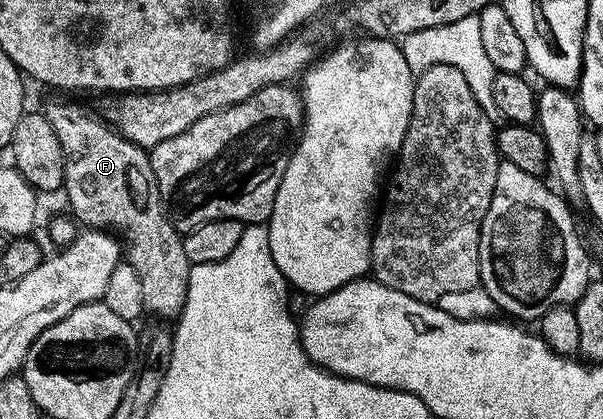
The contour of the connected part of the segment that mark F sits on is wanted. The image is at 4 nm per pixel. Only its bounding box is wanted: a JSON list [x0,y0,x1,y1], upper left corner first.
[43,100,190,318]

